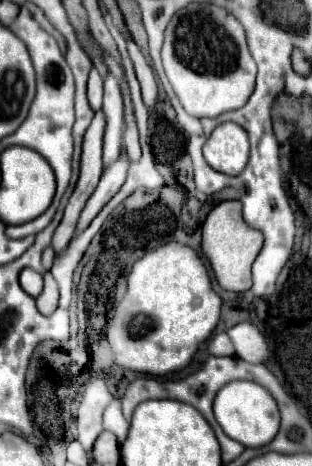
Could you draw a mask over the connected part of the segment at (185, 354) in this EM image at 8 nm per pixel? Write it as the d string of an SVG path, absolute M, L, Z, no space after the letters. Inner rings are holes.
M168 242L136 260L126 278L128 312L118 312L106 326L116 364L154 376L182 370L220 320L222 298L214 292L204 262L190 246Z

